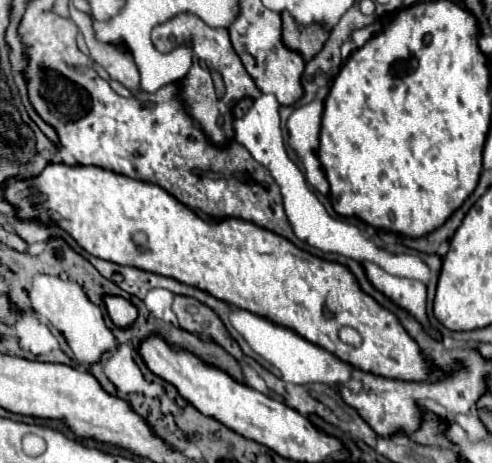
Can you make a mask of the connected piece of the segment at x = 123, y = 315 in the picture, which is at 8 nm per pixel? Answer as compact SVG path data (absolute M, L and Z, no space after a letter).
M105 294L103 302L105 302L105 308L109 312L109 318L113 320L113 324L117 328L127 330L137 322L139 308L131 300L127 300L123 296L115 296L115 294Z

